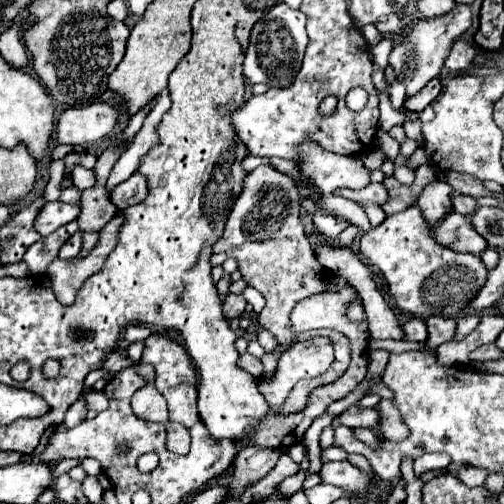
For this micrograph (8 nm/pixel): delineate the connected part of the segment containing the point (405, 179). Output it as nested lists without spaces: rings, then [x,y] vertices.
[[[396,166],[394,177],[402,184],[411,186],[415,179],[415,172],[406,166]]]

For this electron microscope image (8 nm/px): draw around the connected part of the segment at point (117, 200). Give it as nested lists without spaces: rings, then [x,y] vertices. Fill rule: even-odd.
[[[132,174],[126,182],[118,184],[112,192],[110,192],[110,198],[112,202],[116,204],[116,208],[124,210],[128,206],[134,206],[134,204],[140,204],[148,194],[148,188],[146,188],[146,178],[140,176],[140,174]]]

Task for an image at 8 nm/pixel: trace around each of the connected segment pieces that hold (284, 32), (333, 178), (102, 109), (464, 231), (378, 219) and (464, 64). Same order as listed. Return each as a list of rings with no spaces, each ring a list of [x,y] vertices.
[[[286,4],[274,6],[270,12],[262,16],[262,20],[254,26],[250,36],[250,46],[244,60],[244,76],[250,84],[266,84],[276,88],[286,88],[298,74],[304,58],[304,50],[308,44],[306,36],[306,14],[300,10],[292,10]]]
[[[304,142],[300,150],[302,162],[298,166],[306,180],[320,190],[320,198],[330,196],[340,186],[360,190],[370,184],[370,170],[358,156],[334,154],[314,142]]]
[[[96,102],[82,108],[68,108],[56,124],[60,144],[84,146],[108,136],[120,120],[120,108],[110,102]]]
[[[450,212],[438,224],[438,228],[430,228],[430,230],[440,244],[450,246],[456,252],[470,252],[480,256],[488,248],[488,242],[474,230],[470,220],[456,212]]]
[[[367,203],[364,206],[364,210],[366,214],[368,214],[368,218],[370,218],[370,224],[372,224],[372,226],[380,226],[380,224],[384,222],[384,218],[386,218],[384,210],[382,210],[379,205]]]
[[[456,40],[444,66],[452,72],[460,72],[460,70],[466,70],[472,64],[474,56],[476,56],[476,48],[472,44],[468,44],[466,40]]]

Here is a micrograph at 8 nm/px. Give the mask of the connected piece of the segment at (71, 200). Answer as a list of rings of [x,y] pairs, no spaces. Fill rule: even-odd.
[[[76,186],[62,190],[62,196],[60,196],[62,202],[66,202],[66,204],[76,204],[76,206],[80,206],[80,198],[82,198],[82,190],[78,190]]]

